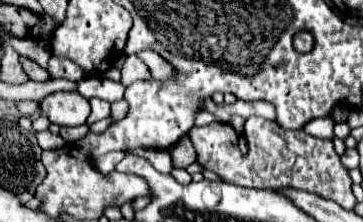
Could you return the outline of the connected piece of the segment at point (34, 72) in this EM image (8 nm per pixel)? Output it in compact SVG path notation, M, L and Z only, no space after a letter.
M25 57L21 59L21 65L23 65L23 69L27 69L27 75L33 79L33 81L47 81L47 77L49 77L49 73L47 71L43 71L39 65L35 65L33 61L27 61Z

